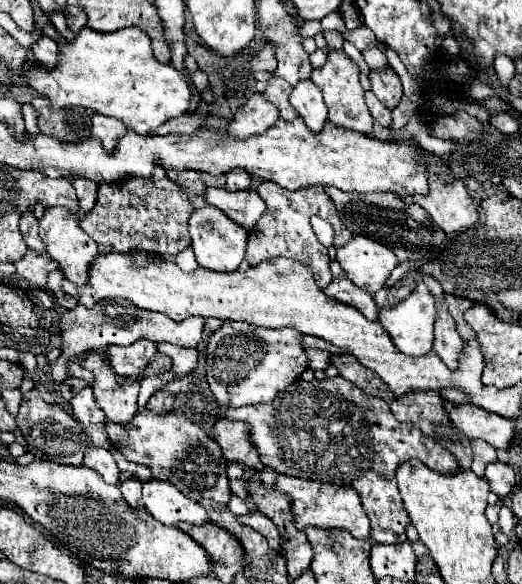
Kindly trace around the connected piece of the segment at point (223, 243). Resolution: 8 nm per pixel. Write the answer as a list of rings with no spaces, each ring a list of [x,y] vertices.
[[[206,205],[202,209],[196,209],[188,221],[190,225],[190,237],[192,237],[192,251],[196,255],[196,261],[200,267],[214,269],[214,271],[234,271],[244,259],[246,251],[246,237],[248,231],[244,231],[240,225],[232,223],[220,209]]]

